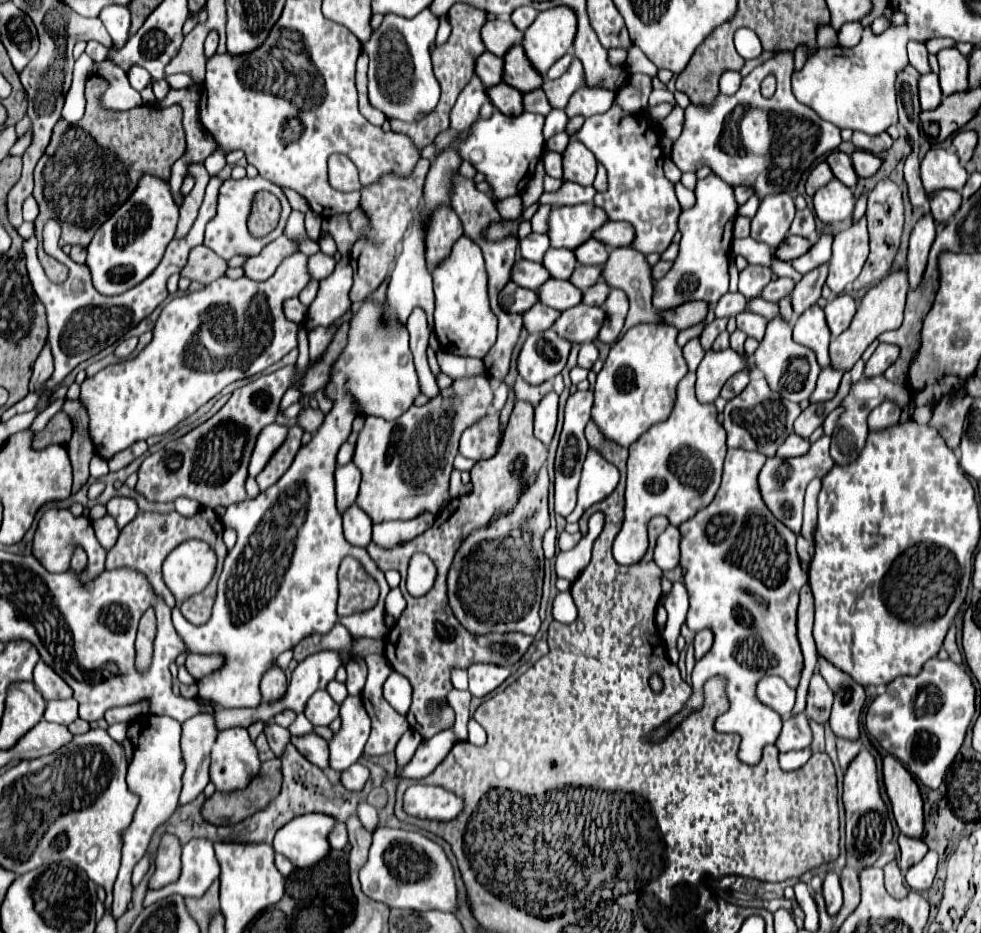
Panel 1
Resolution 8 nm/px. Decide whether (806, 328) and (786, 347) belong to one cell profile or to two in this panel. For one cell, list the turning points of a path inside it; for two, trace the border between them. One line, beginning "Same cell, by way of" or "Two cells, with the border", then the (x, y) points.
Two cells, with the border (792, 326), (793, 339), (801, 345), (810, 347), (812, 352), (816, 353), (817, 361), (822, 368)

